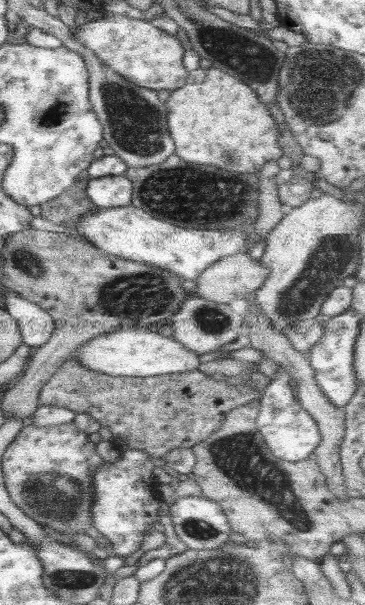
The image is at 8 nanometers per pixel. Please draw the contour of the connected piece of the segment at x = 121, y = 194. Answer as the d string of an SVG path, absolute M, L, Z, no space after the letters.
M124 175L90 179L86 196L99 209L128 206L132 203L132 183Z

